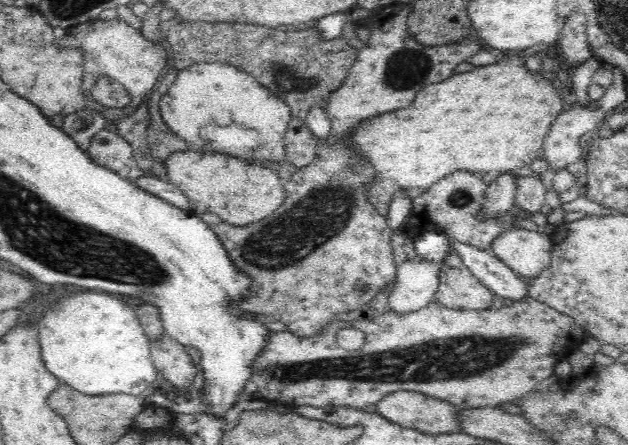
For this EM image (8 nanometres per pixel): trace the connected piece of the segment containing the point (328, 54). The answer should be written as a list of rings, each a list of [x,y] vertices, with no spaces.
[[[184,20],[171,26],[164,39],[176,70],[195,63],[222,61],[254,75],[258,83],[270,89],[270,93],[286,101],[291,109],[291,120],[284,137],[284,147],[287,163],[293,163],[298,169],[314,161],[320,141],[306,124],[307,112],[320,108],[322,101],[327,101],[334,91],[338,91],[354,65],[358,52],[344,37],[326,40],[322,38],[320,30],[314,27],[282,31],[256,24]]]

